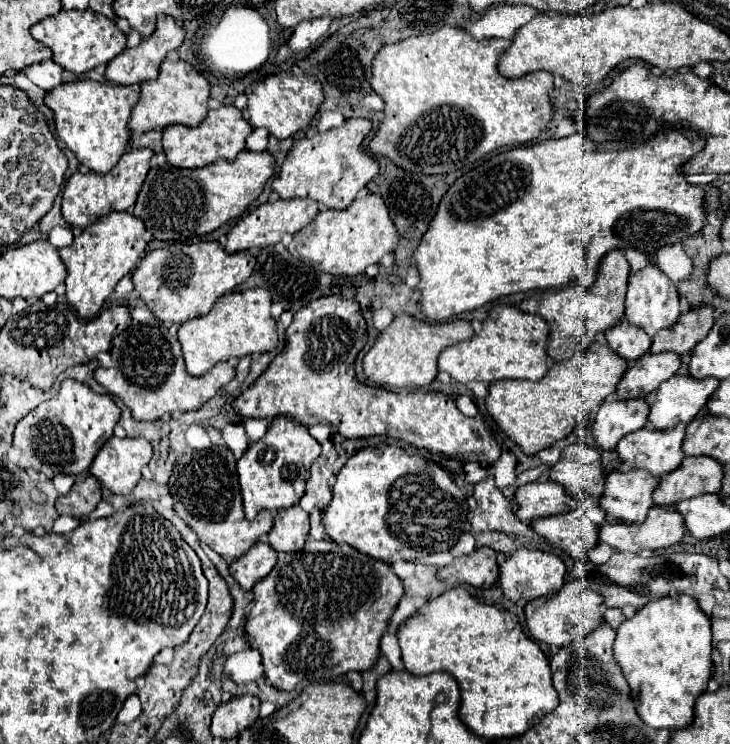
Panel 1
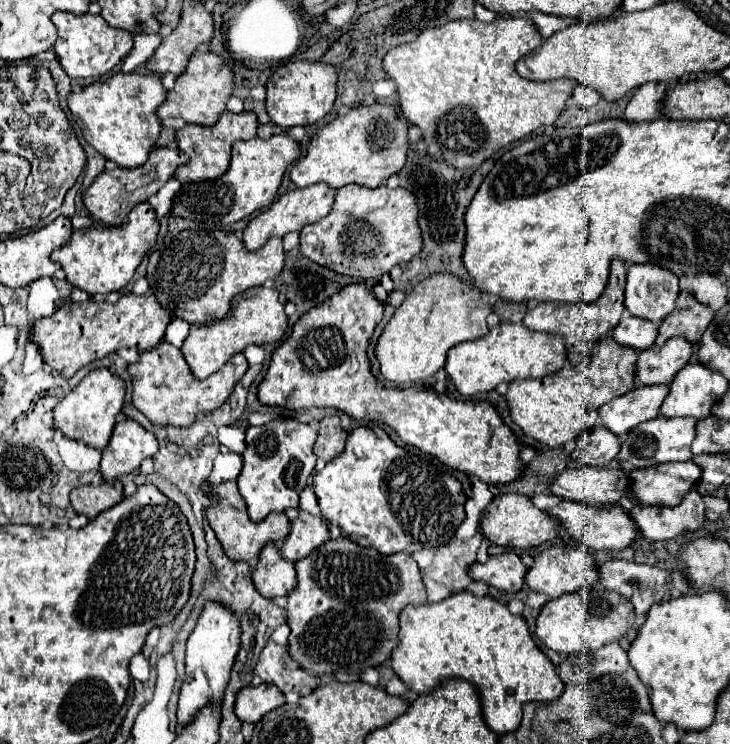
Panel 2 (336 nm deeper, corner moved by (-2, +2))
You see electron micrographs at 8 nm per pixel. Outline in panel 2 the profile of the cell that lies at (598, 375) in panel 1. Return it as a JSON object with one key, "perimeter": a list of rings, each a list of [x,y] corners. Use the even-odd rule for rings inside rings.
{"perimeter":[[[610,337],[601,338],[595,344],[593,358],[587,366],[569,366],[569,368],[565,366],[555,374],[549,374],[549,376],[537,378],[537,380],[513,380],[509,384],[509,392],[505,396],[509,402],[509,408],[511,408],[511,418],[527,436],[531,436],[551,448],[563,446],[565,442],[573,440],[575,436],[579,436],[583,432],[589,432],[595,426],[595,422],[599,418],[597,410],[607,400],[623,396],[631,388],[635,388],[635,360],[637,360],[635,350],[617,344]]]}

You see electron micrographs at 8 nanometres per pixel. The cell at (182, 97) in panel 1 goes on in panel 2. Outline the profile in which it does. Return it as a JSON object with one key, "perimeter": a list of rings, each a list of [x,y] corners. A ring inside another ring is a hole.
{"perimeter":[[[195,52],[187,64],[187,70],[177,78],[175,88],[167,94],[165,104],[159,106],[157,114],[165,118],[183,118],[189,124],[213,126],[219,116],[225,112],[225,102],[233,94],[233,68],[215,52]]]}

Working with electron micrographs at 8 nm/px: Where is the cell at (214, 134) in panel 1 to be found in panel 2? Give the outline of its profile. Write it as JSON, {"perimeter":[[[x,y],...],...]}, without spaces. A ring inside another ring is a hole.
{"perimeter":[[[223,112],[219,122],[215,126],[197,126],[197,124],[187,124],[181,130],[177,130],[177,146],[191,158],[189,164],[181,166],[175,172],[175,178],[181,184],[189,184],[189,182],[205,182],[205,180],[215,180],[221,174],[225,174],[225,170],[229,168],[229,160],[231,160],[231,146],[237,140],[251,140],[257,136],[257,116],[253,112],[241,112],[241,114],[233,114],[233,112]]]}

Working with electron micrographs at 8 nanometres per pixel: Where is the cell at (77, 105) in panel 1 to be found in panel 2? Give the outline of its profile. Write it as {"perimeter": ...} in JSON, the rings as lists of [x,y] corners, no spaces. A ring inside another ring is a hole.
{"perimeter":[[[115,74],[105,82],[89,84],[77,92],[69,94],[69,110],[83,132],[83,138],[101,152],[107,160],[123,166],[135,168],[147,162],[149,152],[161,132],[161,120],[157,108],[165,102],[167,90],[157,74]]]}

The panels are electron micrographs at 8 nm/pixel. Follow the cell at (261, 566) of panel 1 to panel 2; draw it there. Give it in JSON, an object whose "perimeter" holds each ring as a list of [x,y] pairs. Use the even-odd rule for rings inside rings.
{"perimeter":[[[277,544],[263,548],[253,572],[253,584],[265,598],[287,596],[295,588],[295,566],[281,556]]]}

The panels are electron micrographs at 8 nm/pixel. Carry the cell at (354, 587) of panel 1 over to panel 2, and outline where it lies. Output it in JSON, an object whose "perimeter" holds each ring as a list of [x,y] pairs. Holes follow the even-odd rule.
{"perimeter":[[[349,538],[329,540],[307,558],[295,564],[297,588],[289,594],[287,624],[291,628],[289,654],[301,668],[321,674],[359,674],[369,666],[381,666],[391,658],[393,648],[399,644],[399,612],[407,604],[427,602],[427,590],[421,580],[417,562],[409,554],[383,556],[373,548],[363,548]]]}

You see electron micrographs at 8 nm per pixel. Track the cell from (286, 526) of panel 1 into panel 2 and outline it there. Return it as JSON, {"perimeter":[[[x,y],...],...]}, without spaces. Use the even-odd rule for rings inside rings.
{"perimeter":[[[299,512],[299,518],[291,522],[289,536],[281,544],[281,554],[289,562],[299,562],[327,540],[329,540],[327,522],[321,516]]]}

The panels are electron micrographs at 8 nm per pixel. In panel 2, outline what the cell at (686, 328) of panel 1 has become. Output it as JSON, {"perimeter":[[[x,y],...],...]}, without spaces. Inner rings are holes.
{"perimeter":[[[681,292],[675,302],[675,310],[659,326],[657,344],[665,344],[671,336],[685,336],[689,342],[699,342],[711,318],[713,312],[705,304],[699,304],[691,292]]]}

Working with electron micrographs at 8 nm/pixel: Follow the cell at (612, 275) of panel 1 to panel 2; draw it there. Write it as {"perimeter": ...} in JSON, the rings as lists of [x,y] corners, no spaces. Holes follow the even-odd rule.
{"perimeter":[[[621,260],[611,262],[609,282],[599,296],[599,300],[591,304],[559,304],[559,302],[539,302],[535,308],[529,308],[523,324],[533,332],[547,332],[547,334],[559,334],[565,338],[567,358],[571,364],[581,364],[591,358],[593,346],[599,338],[607,336],[609,330],[613,330],[619,324],[619,318],[625,310],[623,306],[623,292],[625,292],[625,264]]]}

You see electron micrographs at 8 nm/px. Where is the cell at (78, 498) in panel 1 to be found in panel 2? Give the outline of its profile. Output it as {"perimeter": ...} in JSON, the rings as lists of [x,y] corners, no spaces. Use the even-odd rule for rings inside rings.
{"perimeter":[[[119,480],[103,482],[101,486],[79,486],[71,492],[71,506],[77,514],[85,514],[89,520],[99,516],[103,510],[123,500],[123,484]]]}

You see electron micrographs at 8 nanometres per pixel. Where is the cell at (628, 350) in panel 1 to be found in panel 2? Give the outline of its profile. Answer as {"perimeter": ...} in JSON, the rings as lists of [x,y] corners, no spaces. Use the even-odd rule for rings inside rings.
{"perimeter":[[[635,316],[629,318],[621,318],[621,322],[617,324],[613,338],[617,344],[629,346],[633,350],[647,350],[655,344],[657,338],[657,326],[651,324],[649,320],[639,320]]]}

